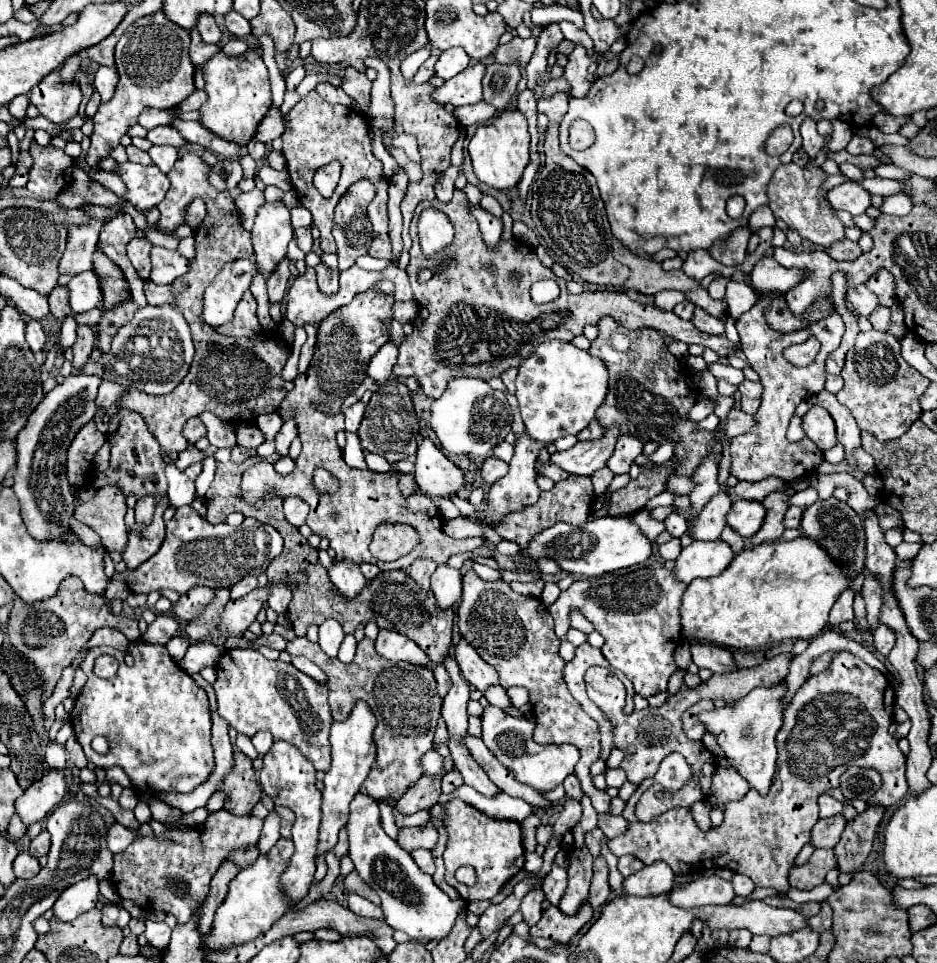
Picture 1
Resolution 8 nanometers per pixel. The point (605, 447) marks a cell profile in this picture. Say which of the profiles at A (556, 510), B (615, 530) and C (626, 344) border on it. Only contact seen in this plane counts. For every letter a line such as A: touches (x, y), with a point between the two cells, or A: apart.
A: touches (579, 475)
B: apart
C: touches (615, 428)

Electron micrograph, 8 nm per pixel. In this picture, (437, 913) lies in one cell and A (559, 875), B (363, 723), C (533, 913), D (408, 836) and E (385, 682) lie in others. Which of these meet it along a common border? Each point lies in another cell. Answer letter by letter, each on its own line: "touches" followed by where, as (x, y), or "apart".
A: apart
B: touches (349, 808)
C: apart
D: touches (402, 846)
E: touches (368, 795)

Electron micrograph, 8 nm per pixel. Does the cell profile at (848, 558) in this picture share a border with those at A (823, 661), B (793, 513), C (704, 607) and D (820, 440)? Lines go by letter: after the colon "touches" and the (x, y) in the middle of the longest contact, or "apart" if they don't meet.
A: apart
B: touches (801, 518)
C: touches (823, 549)
D: apart

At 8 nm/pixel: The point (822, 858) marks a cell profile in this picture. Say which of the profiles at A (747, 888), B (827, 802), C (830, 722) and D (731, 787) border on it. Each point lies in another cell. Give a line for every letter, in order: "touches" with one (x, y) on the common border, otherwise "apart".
A: apart
B: apart
C: touches (788, 873)
D: apart

